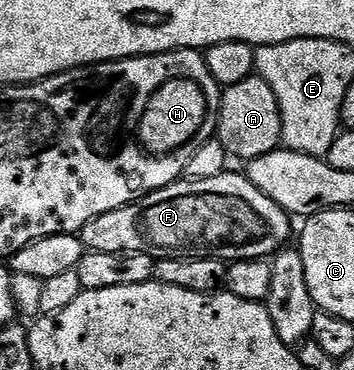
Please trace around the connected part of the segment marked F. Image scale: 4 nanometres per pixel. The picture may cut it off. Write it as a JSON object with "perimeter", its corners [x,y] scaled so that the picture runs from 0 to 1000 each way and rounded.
{"perimeter":[[[644,462],[602,484],[542,489],[508,484],[489,500],[446,511],[418,532],[401,532],[373,554],[274,581],[240,603],[229,649],[237,676],[260,684],[308,678],[398,678],[446,703],[492,695],[565,695],[568,700],[616,700],[616,705],[729,705],[763,697],[814,659],[822,641],[825,589],[794,557],[771,549],[760,527],[740,522],[684,465]]]}

